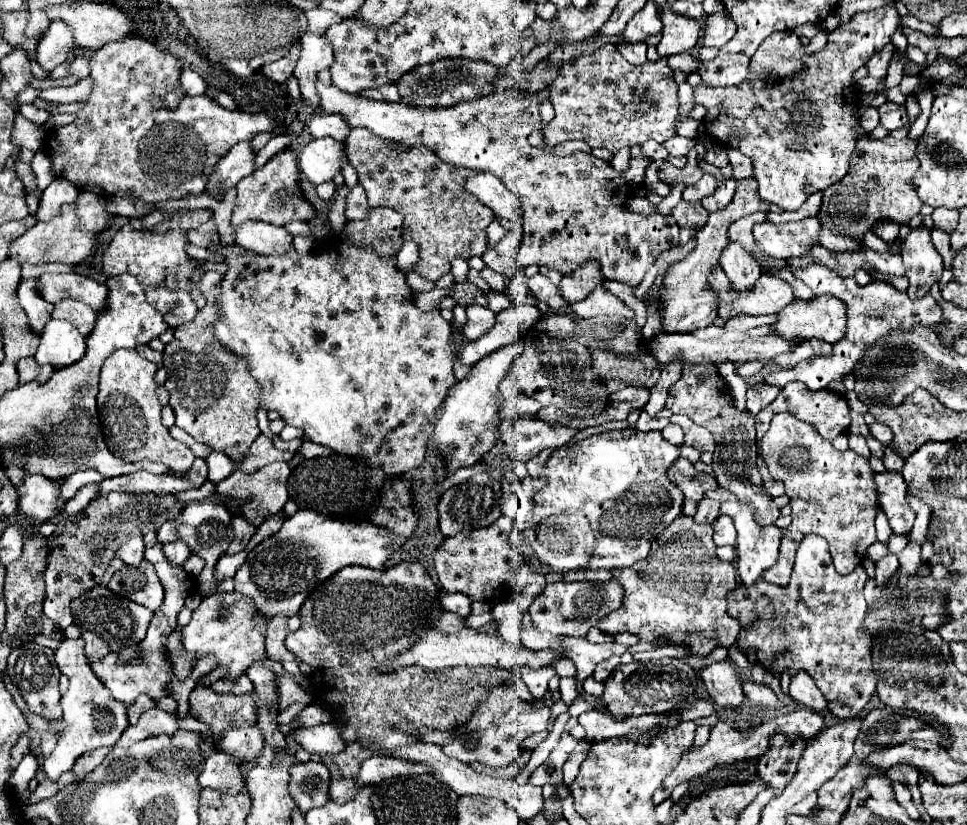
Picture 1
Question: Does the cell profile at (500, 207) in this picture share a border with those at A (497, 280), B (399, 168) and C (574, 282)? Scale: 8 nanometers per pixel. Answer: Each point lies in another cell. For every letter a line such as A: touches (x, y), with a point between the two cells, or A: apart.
A: apart
B: touches (476, 196)
C: apart

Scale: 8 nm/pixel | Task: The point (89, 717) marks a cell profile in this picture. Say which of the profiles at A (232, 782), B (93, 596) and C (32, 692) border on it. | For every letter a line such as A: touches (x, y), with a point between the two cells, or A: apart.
A: apart
B: touches (84, 649)
C: touches (55, 662)

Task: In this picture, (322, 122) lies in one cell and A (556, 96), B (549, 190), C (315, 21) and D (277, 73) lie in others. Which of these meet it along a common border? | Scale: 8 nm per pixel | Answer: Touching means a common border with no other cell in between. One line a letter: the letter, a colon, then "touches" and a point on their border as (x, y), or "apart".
A: apart
B: touches (337, 113)
C: apart
D: apart

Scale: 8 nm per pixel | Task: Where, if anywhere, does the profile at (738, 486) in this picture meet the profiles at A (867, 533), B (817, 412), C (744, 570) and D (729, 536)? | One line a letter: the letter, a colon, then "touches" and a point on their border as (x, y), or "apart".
A: touches (758, 451)
B: touches (755, 430)
C: touches (753, 513)
D: apart

